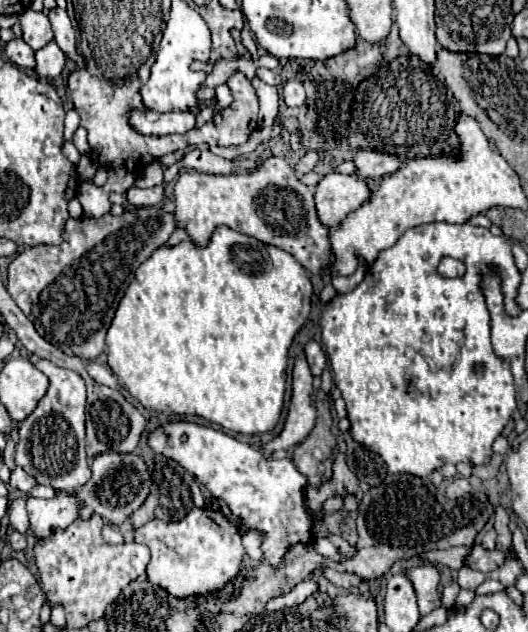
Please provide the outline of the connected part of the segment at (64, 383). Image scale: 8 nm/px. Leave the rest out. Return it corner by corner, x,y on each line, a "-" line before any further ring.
34,354
30,356
30,362
48,376
50,388
36,410
22,420
16,444
16,464
34,476
38,484
52,486
56,492
70,492
84,486
92,476
84,454
86,382
78,372
60,368

